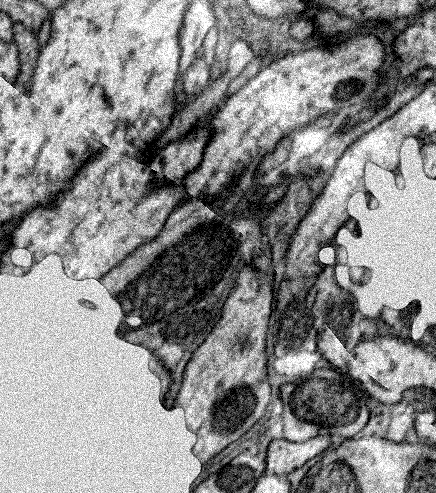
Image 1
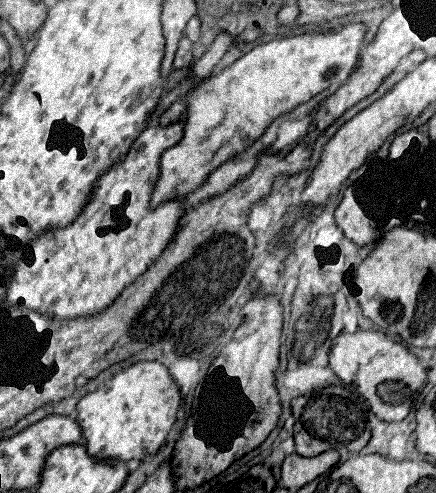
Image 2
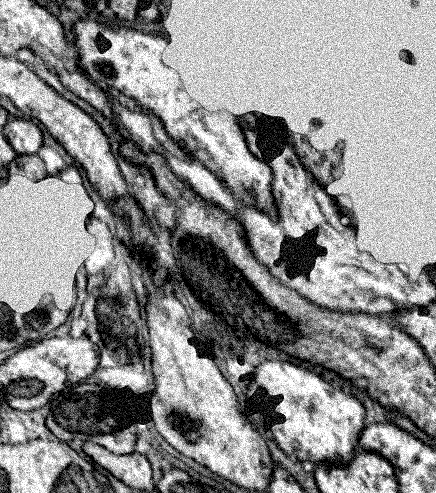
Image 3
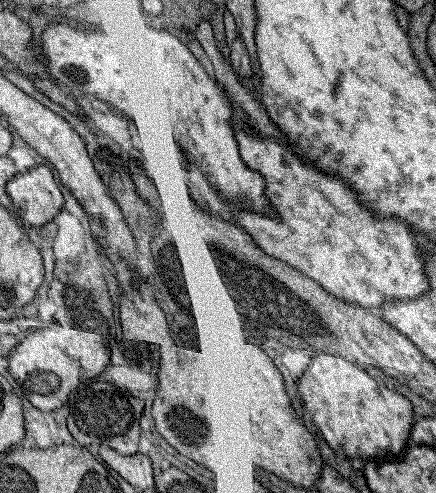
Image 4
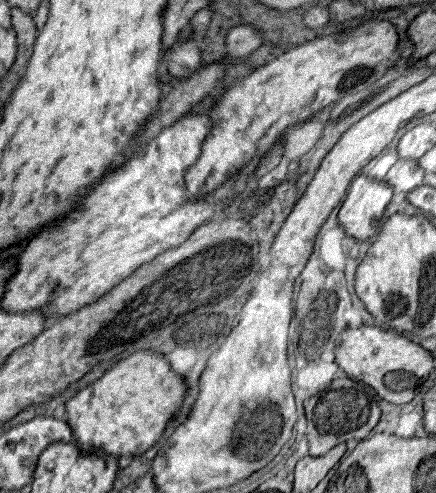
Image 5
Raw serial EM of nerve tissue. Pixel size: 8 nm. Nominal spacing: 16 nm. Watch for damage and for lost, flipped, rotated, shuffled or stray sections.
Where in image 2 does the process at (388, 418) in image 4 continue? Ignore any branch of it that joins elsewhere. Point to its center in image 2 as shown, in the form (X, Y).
(130, 417)

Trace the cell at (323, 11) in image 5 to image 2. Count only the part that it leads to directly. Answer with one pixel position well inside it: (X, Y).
(288, 13)

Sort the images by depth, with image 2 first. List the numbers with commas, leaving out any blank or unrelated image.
2, 3, 4, 1, 5

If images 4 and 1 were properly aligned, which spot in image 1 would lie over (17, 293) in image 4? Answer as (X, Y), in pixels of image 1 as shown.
(396, 314)

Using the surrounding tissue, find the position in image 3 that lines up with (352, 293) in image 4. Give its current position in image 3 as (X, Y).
(351, 301)

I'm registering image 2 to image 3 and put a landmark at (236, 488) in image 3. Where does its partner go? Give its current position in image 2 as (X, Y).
(204, 487)

